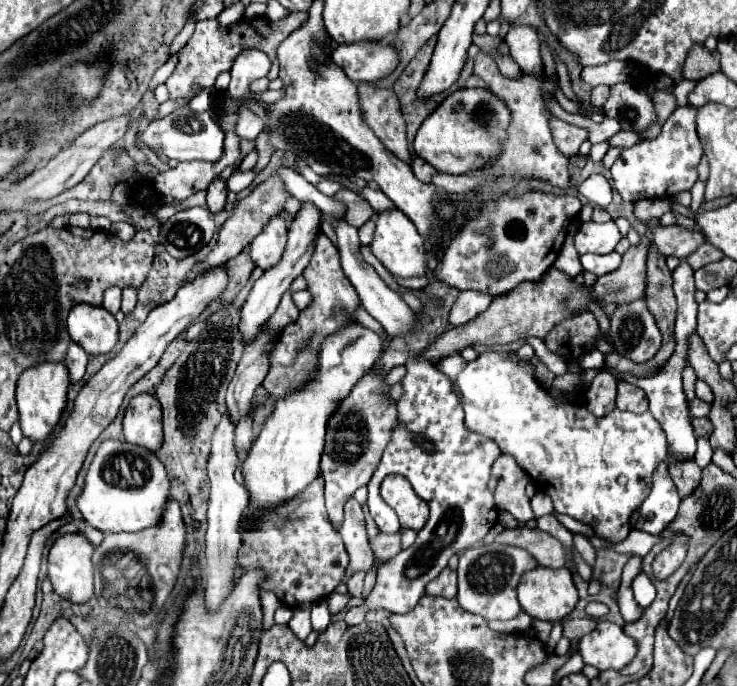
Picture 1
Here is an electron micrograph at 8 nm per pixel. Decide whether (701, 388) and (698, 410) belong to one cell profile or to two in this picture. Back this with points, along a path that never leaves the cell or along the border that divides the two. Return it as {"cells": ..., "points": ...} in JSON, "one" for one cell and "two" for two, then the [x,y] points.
{"cells":"two","points":[[695,397],[698,397],[700,398],[700,400],[703,400],[704,402],[707,402],[708,404],[712,405]]}

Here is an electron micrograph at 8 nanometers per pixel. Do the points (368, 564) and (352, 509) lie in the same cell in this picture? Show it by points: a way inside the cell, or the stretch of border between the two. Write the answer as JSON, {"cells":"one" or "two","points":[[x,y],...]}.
{"cells":"one","points":[[352,541]]}

